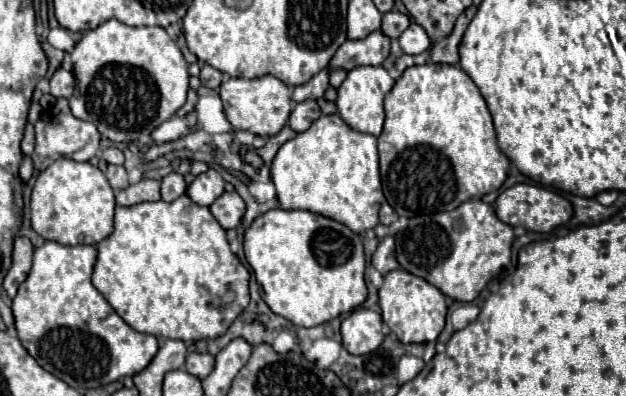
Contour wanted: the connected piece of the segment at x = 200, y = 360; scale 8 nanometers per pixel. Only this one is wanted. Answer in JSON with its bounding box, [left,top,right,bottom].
[186,352,214,378]

